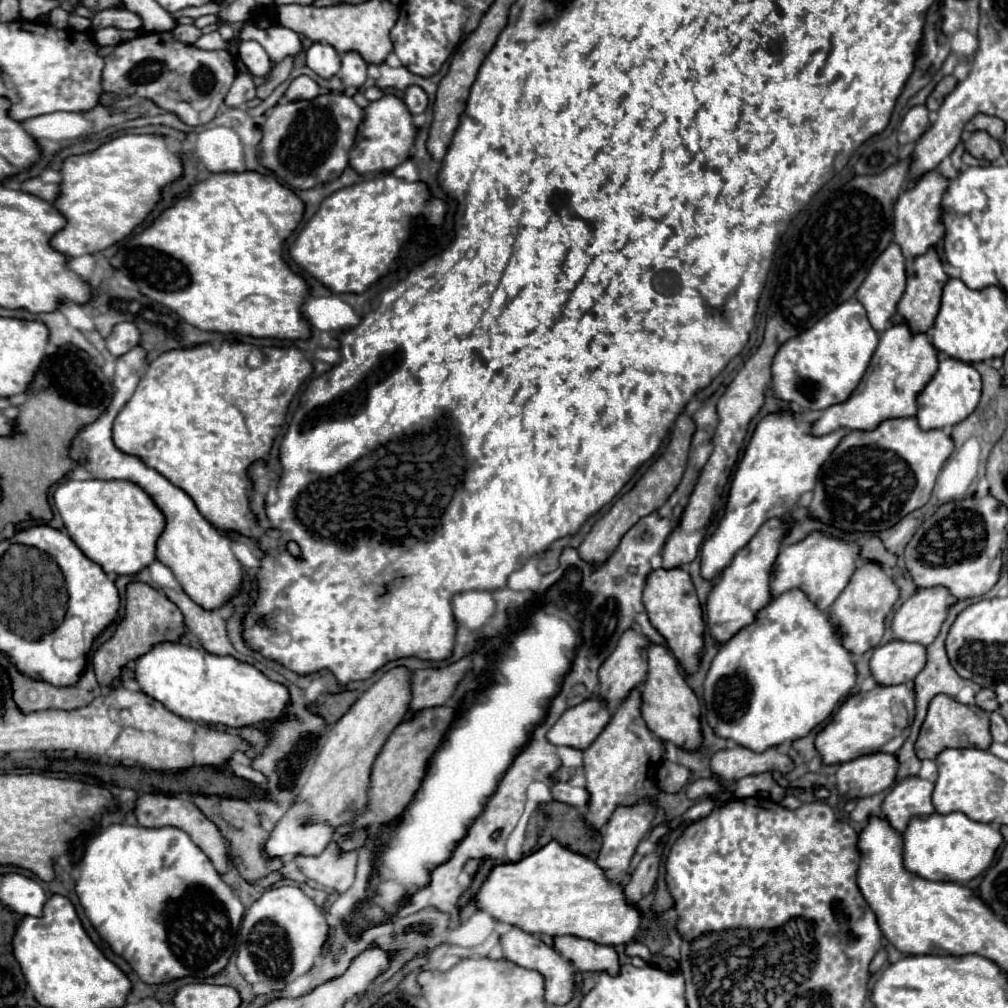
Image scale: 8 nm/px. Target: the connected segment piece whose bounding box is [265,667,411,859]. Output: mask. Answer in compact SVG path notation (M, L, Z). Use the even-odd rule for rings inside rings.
M403 667L387 671L335 725L327 729L323 747L313 763L307 783L295 791L293 805L279 819L265 843L265 853L269 859L283 859L287 855L315 857L333 841L341 825L347 825L353 821L353 817L357 817L357 813L365 811L369 769L389 733L403 721L405 709L411 701L411 681L405 677L405 673L409 671Z

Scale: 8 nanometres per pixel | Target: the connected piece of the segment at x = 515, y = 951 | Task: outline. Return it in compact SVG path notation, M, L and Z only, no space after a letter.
M513 927L511 931L503 933L499 937L499 943L501 943L505 959L509 959L511 963L515 963L519 967L535 969L543 975L543 979L545 979L545 1003L547 1005L565 1005L569 999L573 999L573 995L575 995L575 983L573 983L575 967L571 965L571 961L565 961L553 947L549 947L541 939L521 931L519 927Z

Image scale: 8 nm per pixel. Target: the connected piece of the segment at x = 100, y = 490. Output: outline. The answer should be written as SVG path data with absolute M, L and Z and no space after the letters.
M63 481L53 493L63 529L77 547L105 573L135 575L155 561L155 543L165 527L165 517L153 499L131 481Z

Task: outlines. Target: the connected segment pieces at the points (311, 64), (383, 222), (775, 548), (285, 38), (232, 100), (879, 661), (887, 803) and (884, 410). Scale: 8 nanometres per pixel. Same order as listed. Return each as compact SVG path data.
M313 43L305 55L307 55L307 67L313 69L321 79L335 77L341 67L341 57L331 45Z
M381 175L369 181L361 181L357 185L349 185L345 189L339 189L337 193L323 199L319 211L307 221L307 225L299 231L297 239L289 247L289 257L305 269L311 277L321 281L327 289L333 293L363 293L367 287L371 287L379 277L383 277L389 269L397 265L397 255L403 243L409 239L409 227L411 219L417 215L423 215L427 223L441 225L445 217L447 205L441 199L433 199L429 195L427 185L415 181L407 183L403 179L397 179L393 175Z
M769 519L743 547L731 561L731 565L723 571L721 579L713 585L713 591L709 595L707 607L705 607L705 617L707 617L707 627L709 635L717 643L729 641L735 633L739 633L745 625L753 623L753 617L769 603L769 571L771 565L781 549L781 539L787 527L779 519Z
M245 23L241 29L241 41L247 41L247 39L259 41L273 63L279 63L285 57L297 57L303 51L299 35L283 25L273 25L261 31L253 23Z
M241 73L235 77L227 97L225 97L225 105L227 107L239 107L247 101L251 101L255 97L255 83L251 79L249 73Z
M889 641L875 649L869 667L877 685L901 685L917 677L925 667L925 647L905 641Z
M905 777L887 793L881 805L883 817L895 831L903 833L905 825L909 823L909 817L925 817L935 811L931 803L931 793L931 781L925 781L921 777Z
M891 325L883 335L873 353L873 359L853 395L837 405L831 405L823 415L813 421L811 435L821 437L837 429L849 431L873 431L881 421L913 417L917 413L915 399L921 389L937 373L937 351L925 333L913 335L907 325Z

